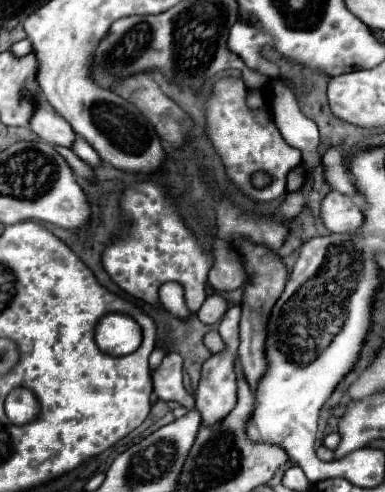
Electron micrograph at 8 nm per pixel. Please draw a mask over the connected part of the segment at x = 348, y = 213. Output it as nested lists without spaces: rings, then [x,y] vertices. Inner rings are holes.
[[[329,192],[321,206],[321,220],[331,232],[355,234],[363,224],[363,212],[351,196],[341,192]]]

